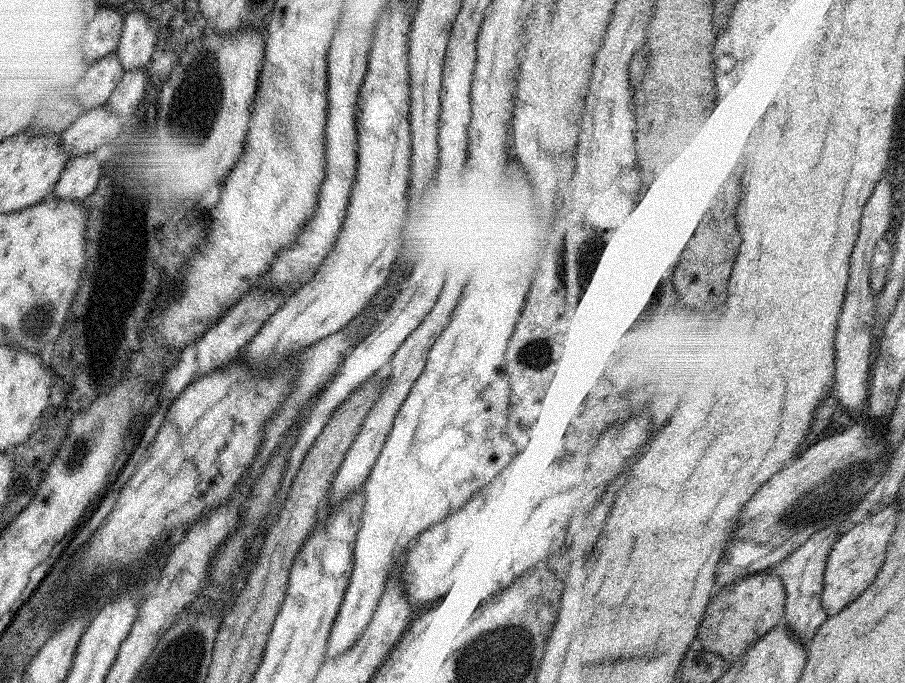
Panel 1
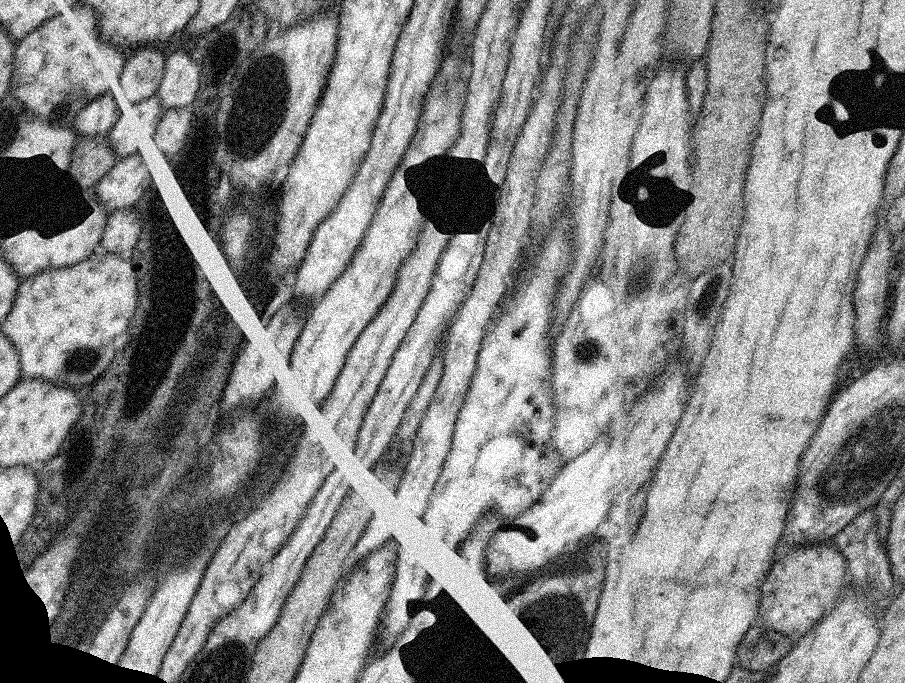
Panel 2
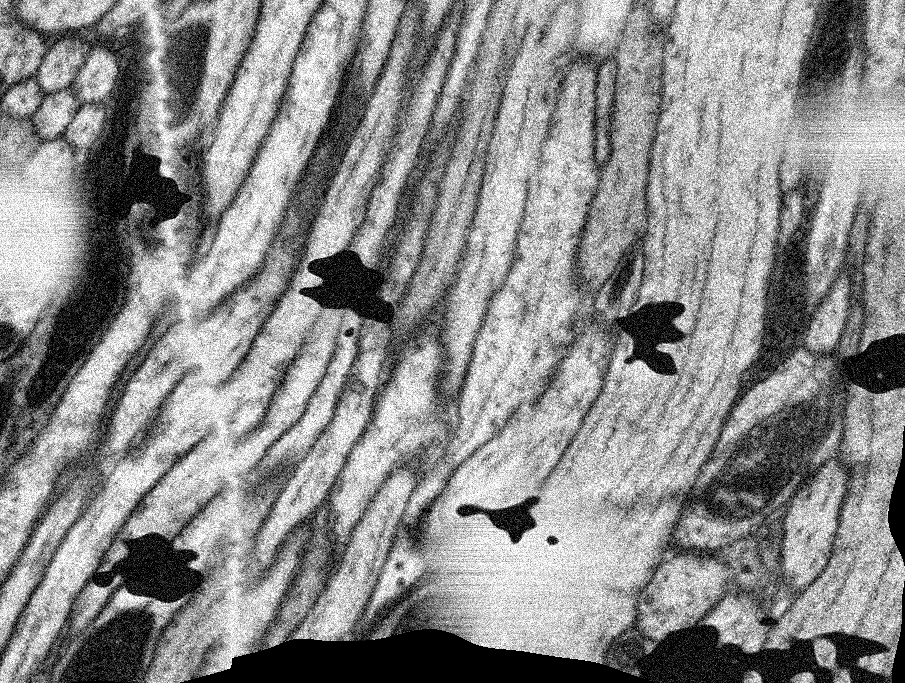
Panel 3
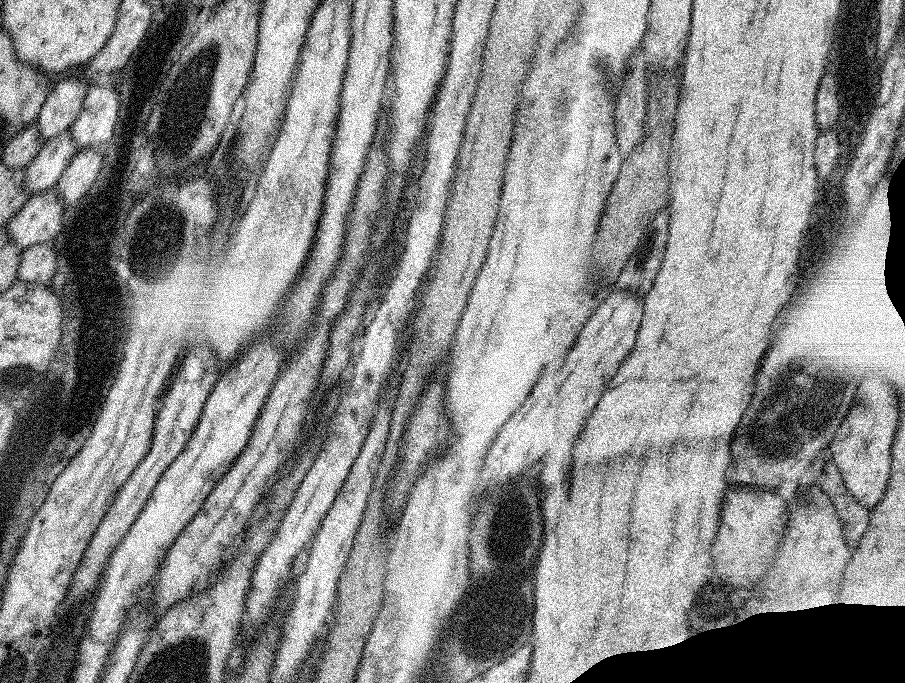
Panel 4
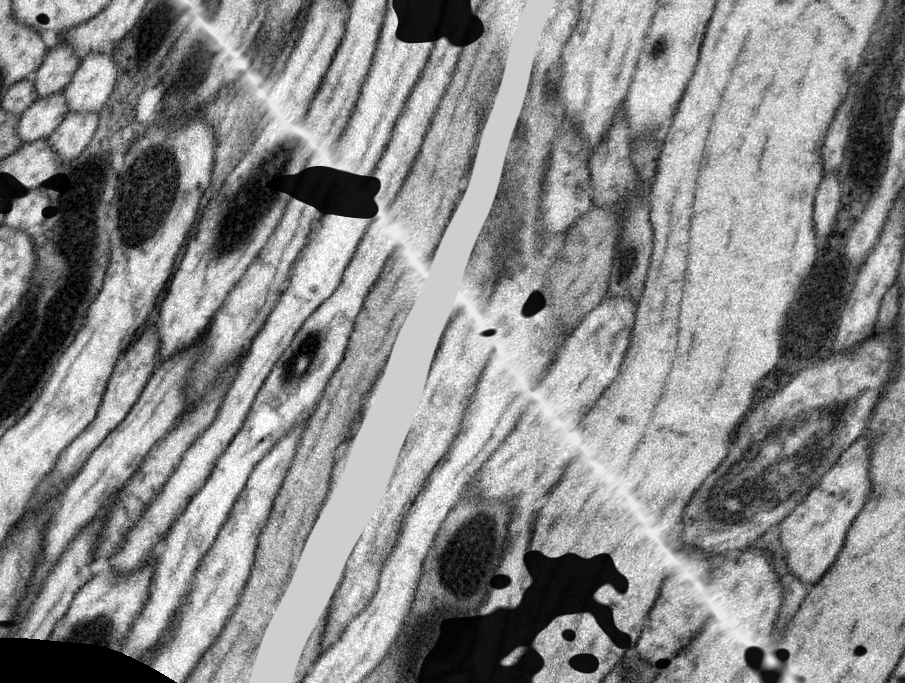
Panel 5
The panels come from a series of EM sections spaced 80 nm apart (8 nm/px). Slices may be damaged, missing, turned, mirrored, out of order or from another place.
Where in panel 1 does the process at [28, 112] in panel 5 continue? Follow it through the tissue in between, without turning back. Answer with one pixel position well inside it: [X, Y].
[91, 91]

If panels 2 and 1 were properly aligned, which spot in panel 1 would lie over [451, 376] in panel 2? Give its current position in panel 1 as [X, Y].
[402, 375]

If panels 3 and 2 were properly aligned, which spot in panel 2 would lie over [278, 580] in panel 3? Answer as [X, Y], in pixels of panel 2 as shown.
[358, 616]

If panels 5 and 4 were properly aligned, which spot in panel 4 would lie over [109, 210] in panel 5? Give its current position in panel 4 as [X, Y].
[116, 260]

